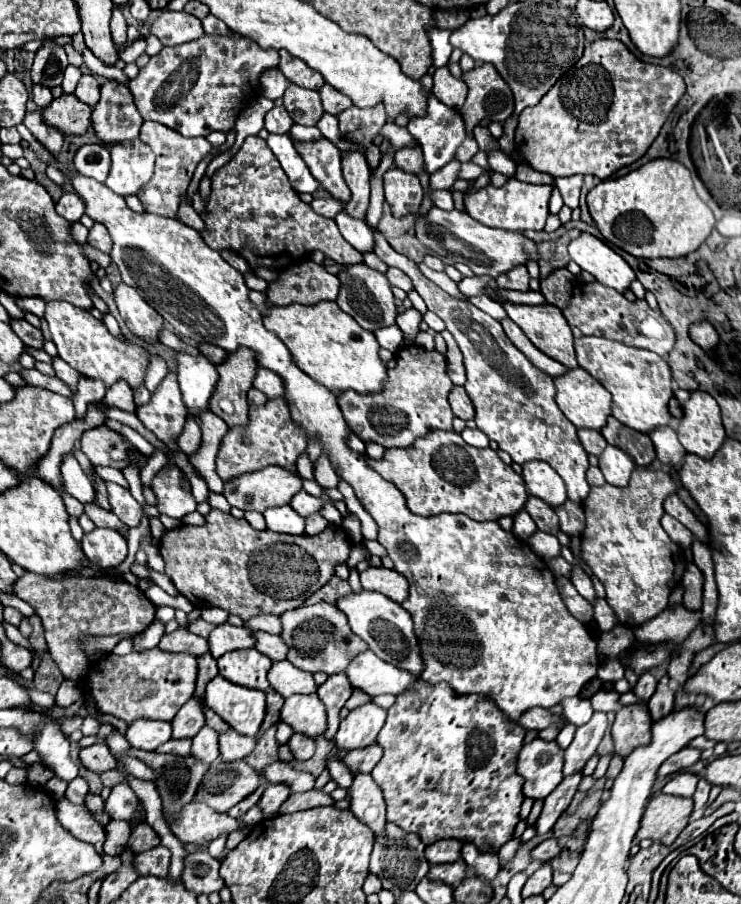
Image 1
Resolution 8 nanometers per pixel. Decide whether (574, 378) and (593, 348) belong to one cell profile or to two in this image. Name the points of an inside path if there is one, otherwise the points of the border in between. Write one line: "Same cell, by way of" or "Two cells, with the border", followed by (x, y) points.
Two cells, with the border (578, 366), (591, 377), (597, 379), (605, 389), (609, 390), (609, 393), (612, 395), (612, 416)

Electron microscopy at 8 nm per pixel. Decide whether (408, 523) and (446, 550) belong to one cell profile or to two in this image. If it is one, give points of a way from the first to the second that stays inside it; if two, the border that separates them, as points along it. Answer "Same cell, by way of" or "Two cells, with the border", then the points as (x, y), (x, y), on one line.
Same cell, by way of (431, 530)

